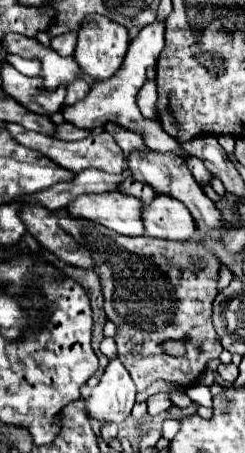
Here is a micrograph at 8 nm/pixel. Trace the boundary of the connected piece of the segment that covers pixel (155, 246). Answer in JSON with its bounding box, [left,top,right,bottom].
[21,204,223,392]

